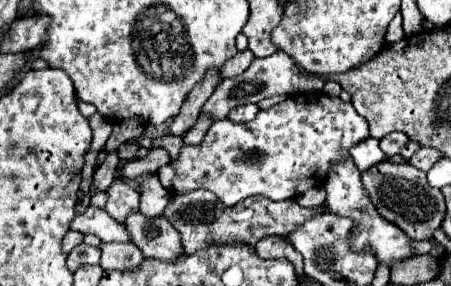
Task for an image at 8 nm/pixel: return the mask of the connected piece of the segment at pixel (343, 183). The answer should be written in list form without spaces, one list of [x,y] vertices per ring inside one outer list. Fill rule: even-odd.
[[[346,159],[346,163],[338,163],[338,167],[334,167],[334,171],[330,171],[330,175],[326,179],[326,209],[338,217],[350,217],[356,223],[356,227],[352,229],[352,235],[350,235],[350,245],[354,251],[364,253],[366,245],[368,245],[372,255],[376,257],[376,261],[386,267],[392,267],[396,261],[404,261],[404,259],[416,255],[410,245],[410,237],[400,227],[386,221],[378,213],[368,191],[362,187],[360,171],[352,159]]]

